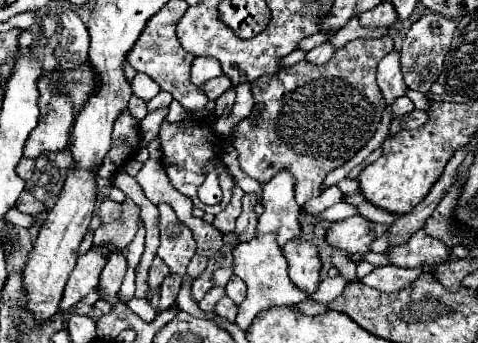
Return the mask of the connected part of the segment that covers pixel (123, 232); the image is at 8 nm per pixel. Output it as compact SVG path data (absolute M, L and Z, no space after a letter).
M133 200L123 202L123 214L119 222L105 224L93 232L93 248L105 248L111 252L121 252L137 232L139 222L139 206Z

